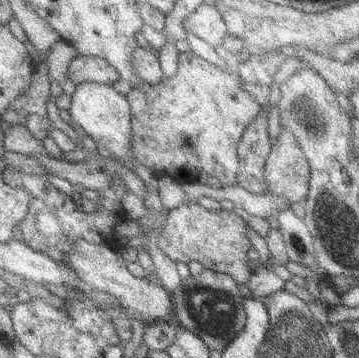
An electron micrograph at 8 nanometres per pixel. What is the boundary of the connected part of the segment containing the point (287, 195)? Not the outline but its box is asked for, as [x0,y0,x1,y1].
[266,130,311,203]

